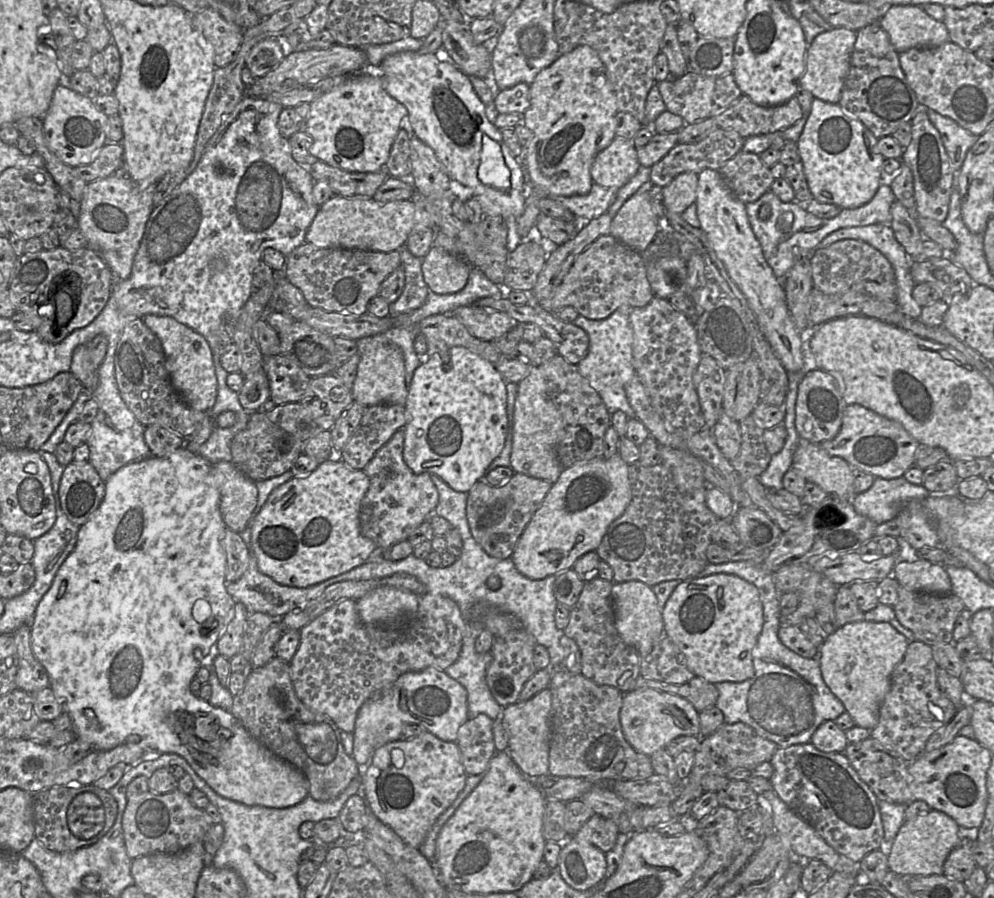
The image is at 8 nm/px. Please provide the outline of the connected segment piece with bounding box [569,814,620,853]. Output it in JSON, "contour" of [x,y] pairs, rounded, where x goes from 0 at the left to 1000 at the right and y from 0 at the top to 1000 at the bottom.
{"contour":[[[598,906],[581,927],[572,932],[578,937],[589,937],[610,950],[617,945],[623,929],[617,913]]]}

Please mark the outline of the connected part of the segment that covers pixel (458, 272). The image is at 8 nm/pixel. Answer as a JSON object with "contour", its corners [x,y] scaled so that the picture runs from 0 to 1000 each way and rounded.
{"contour":[[[435,273],[425,287],[425,304],[432,323],[438,327],[454,327],[470,316],[475,296],[465,286]]]}

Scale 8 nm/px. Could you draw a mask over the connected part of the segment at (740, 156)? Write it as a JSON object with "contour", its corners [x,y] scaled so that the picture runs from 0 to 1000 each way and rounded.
{"contour":[[[744,168],[722,190],[738,218],[749,227],[763,223],[780,202],[765,174],[755,169]]]}

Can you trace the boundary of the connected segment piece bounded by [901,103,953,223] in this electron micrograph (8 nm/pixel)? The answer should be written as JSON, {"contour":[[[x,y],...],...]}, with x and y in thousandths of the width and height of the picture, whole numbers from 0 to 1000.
{"contour":[[[925,115],[923,125],[915,136],[918,140],[916,157],[909,165],[906,178],[919,194],[922,239],[948,248],[954,239],[956,217],[959,212],[959,189],[947,151],[935,134],[933,121],[934,119]]]}

